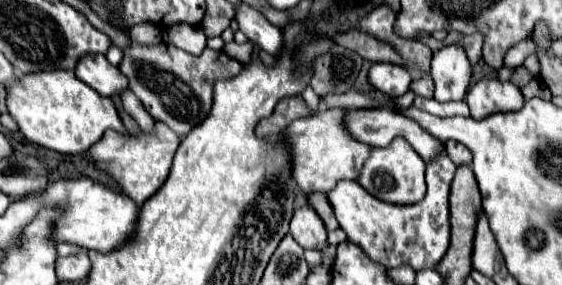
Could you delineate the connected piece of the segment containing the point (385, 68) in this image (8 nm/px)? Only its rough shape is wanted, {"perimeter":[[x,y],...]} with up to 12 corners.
{"perimeter":[[390,62],[372,64],[374,90],[392,98],[406,94],[412,74]]}

